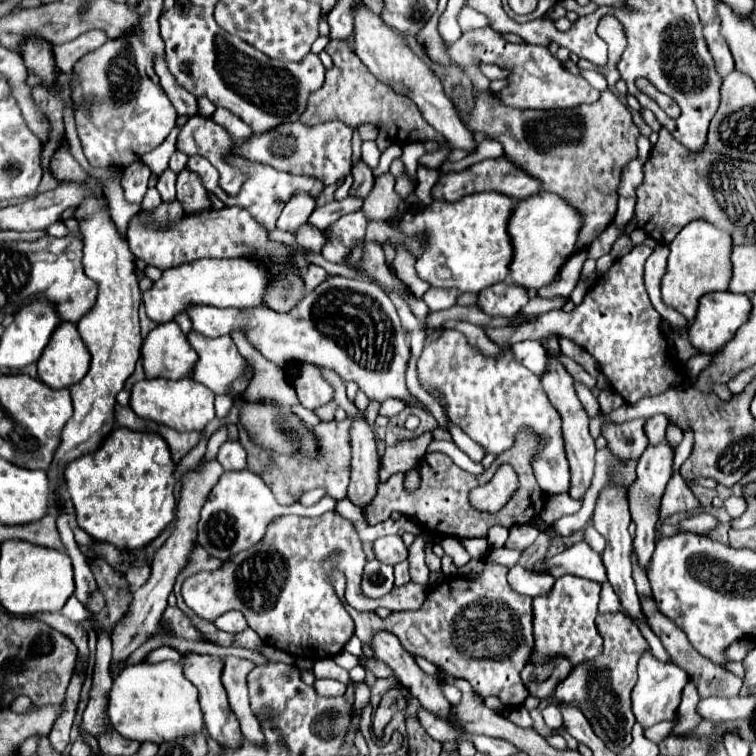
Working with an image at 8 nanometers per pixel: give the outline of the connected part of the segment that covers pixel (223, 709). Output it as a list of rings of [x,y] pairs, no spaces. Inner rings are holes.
[[[187,653],[183,659],[183,673],[199,691],[199,703],[201,703],[201,711],[203,711],[205,727],[207,727],[209,735],[223,747],[237,747],[237,745],[241,745],[243,735],[239,729],[239,721],[227,703],[227,693],[221,683],[221,671],[223,671],[223,661],[219,657]]]

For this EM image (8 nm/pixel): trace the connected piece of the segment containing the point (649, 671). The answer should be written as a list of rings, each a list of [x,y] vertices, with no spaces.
[[[645,651],[639,659],[639,681],[633,689],[633,715],[643,727],[651,727],[659,721],[673,721],[677,707],[681,703],[681,691],[687,685],[689,675],[673,665],[673,663],[661,663],[653,657],[651,651]]]

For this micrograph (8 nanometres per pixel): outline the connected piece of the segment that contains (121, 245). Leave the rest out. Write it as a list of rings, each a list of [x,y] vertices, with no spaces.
[[[87,195],[83,203],[75,207],[73,219],[77,219],[79,231],[83,235],[85,273],[87,277],[97,281],[99,293],[91,311],[83,315],[83,319],[77,323],[79,333],[85,345],[89,347],[93,359],[91,359],[91,369],[83,377],[83,381],[71,387],[75,413],[63,429],[63,441],[55,453],[55,461],[51,469],[47,471],[55,491],[63,483],[65,465],[73,461],[77,455],[95,451],[99,443],[105,439],[105,435],[113,429],[115,395],[123,389],[127,377],[133,373],[143,343],[139,329],[141,291],[139,291],[139,279],[135,275],[135,255],[131,255],[125,235],[113,223],[107,201],[97,195]]]

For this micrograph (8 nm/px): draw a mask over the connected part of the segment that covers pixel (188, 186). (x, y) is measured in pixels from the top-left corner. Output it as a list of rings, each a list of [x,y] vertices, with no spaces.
[[[183,169],[177,175],[177,199],[181,201],[185,213],[191,213],[191,211],[197,213],[197,211],[211,209],[211,201],[207,197],[205,187],[201,185],[199,175],[187,169]]]

